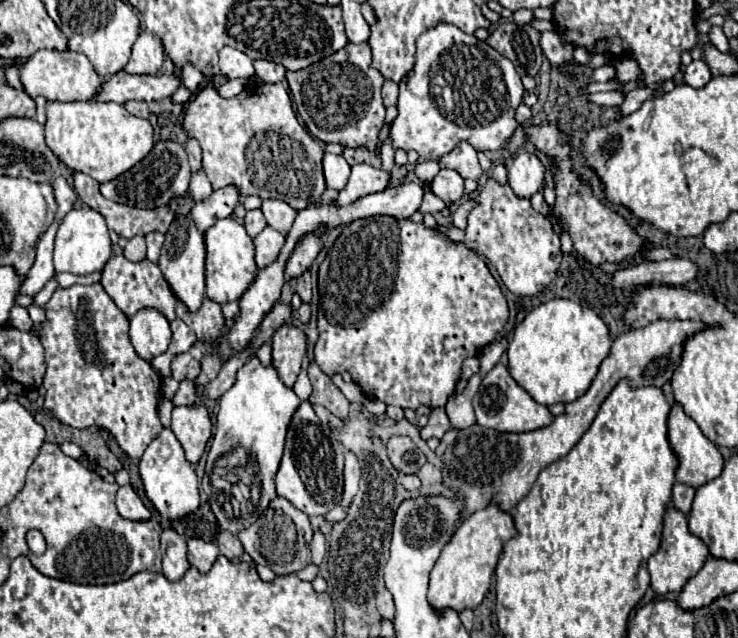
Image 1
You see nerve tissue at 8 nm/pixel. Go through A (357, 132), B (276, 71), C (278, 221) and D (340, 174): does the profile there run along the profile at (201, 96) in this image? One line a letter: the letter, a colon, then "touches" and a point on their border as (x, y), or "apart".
A: touches (296, 113)
B: touches (273, 82)
C: touches (282, 200)
D: touches (322, 170)

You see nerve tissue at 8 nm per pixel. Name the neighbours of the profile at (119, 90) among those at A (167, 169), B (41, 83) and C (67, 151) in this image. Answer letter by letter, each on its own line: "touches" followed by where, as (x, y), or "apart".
A: apart
B: touches (98, 89)
C: touches (107, 101)

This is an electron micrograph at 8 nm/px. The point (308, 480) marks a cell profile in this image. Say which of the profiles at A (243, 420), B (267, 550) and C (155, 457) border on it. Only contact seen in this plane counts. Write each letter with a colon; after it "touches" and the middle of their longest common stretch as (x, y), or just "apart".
A: touches (283, 448)
B: touches (295, 506)
C: apart

